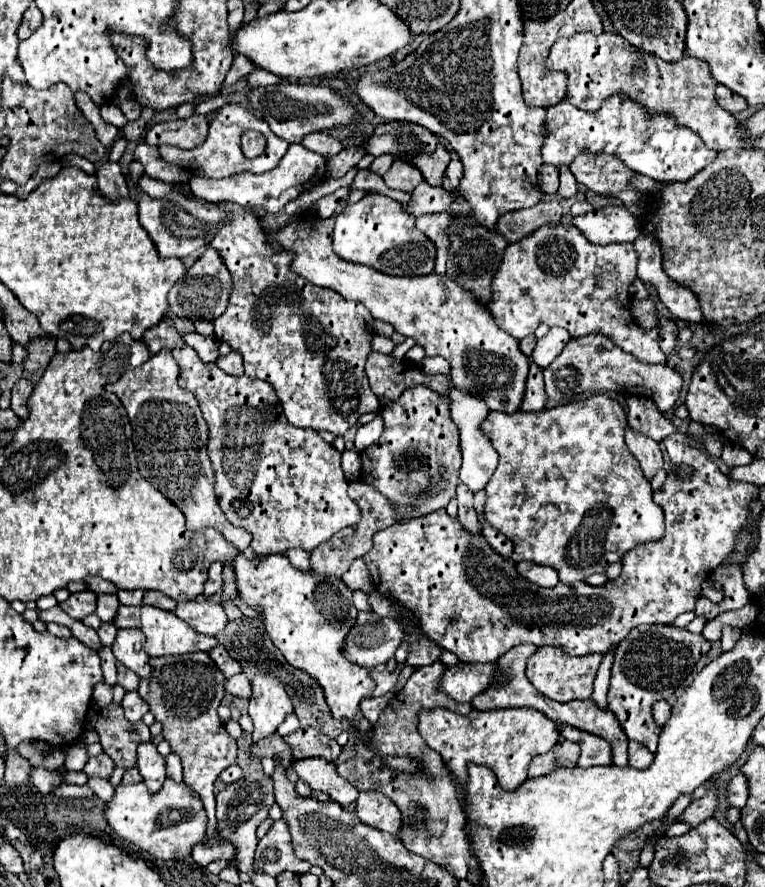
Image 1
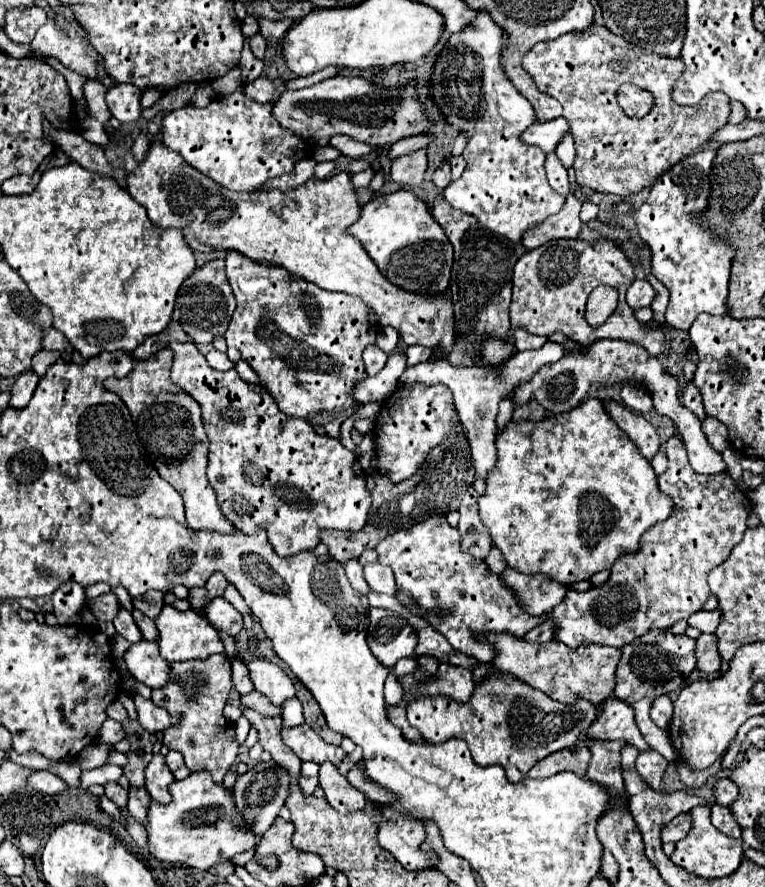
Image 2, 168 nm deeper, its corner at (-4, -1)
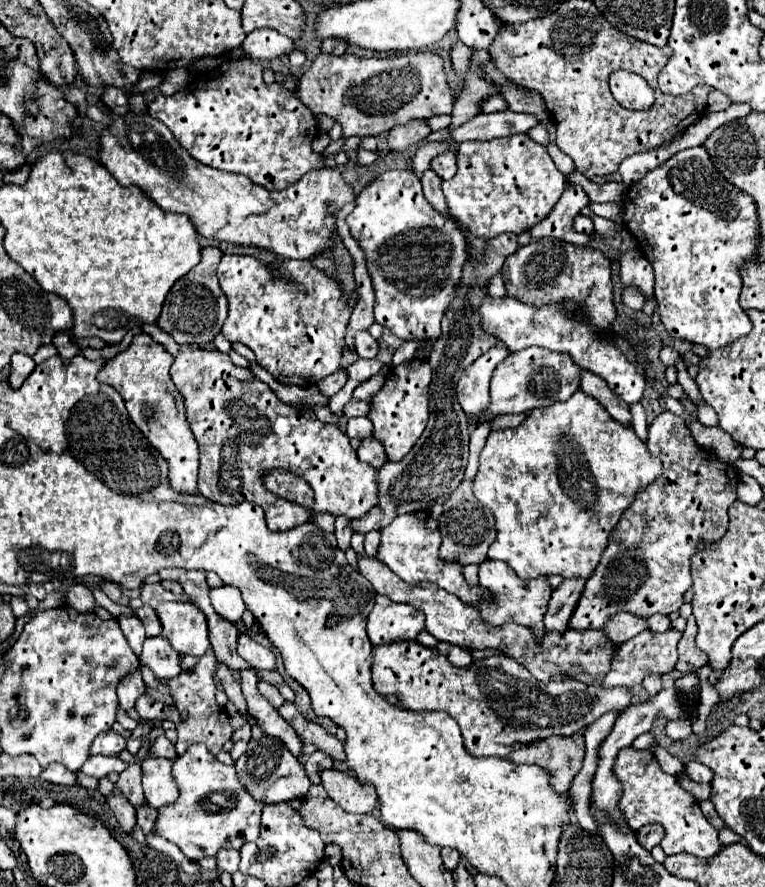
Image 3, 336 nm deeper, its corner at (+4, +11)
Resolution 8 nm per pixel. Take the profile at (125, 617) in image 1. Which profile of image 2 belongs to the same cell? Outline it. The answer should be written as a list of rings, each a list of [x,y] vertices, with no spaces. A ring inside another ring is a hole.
[[[137,609],[133,611],[133,617],[135,617],[135,623],[139,625],[139,629],[143,633],[143,639],[147,639],[147,641],[157,641],[159,639],[159,631],[157,631],[153,619],[143,617],[143,613],[139,613]]]

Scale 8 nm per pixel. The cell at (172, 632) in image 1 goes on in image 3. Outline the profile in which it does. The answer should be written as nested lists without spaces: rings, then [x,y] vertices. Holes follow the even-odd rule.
[[[169,601],[157,607],[163,625],[161,635],[181,655],[203,655],[209,645],[209,631],[205,615],[193,605],[183,601]]]

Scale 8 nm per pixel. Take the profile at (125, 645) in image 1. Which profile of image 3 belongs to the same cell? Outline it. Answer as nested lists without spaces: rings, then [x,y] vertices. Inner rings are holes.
[[[161,635],[147,637],[143,643],[143,651],[139,655],[139,663],[147,665],[159,679],[169,679],[169,677],[179,675],[181,671],[179,659],[181,659],[179,653],[175,653],[169,641],[163,639]]]

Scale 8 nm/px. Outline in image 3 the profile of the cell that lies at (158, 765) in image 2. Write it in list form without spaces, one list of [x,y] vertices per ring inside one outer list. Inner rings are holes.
[[[147,755],[141,763],[145,799],[155,809],[175,803],[175,799],[179,795],[177,785],[173,783],[173,777],[171,777],[171,765],[173,765],[173,761],[157,759],[151,755]]]

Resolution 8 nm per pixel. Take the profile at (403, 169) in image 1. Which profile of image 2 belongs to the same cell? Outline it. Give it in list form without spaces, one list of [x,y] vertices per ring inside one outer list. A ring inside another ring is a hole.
[[[419,149],[419,151],[407,153],[407,155],[395,157],[389,177],[391,177],[395,183],[403,185],[403,187],[417,187],[417,185],[421,185],[421,181],[423,181],[425,169],[427,169],[425,149]]]

